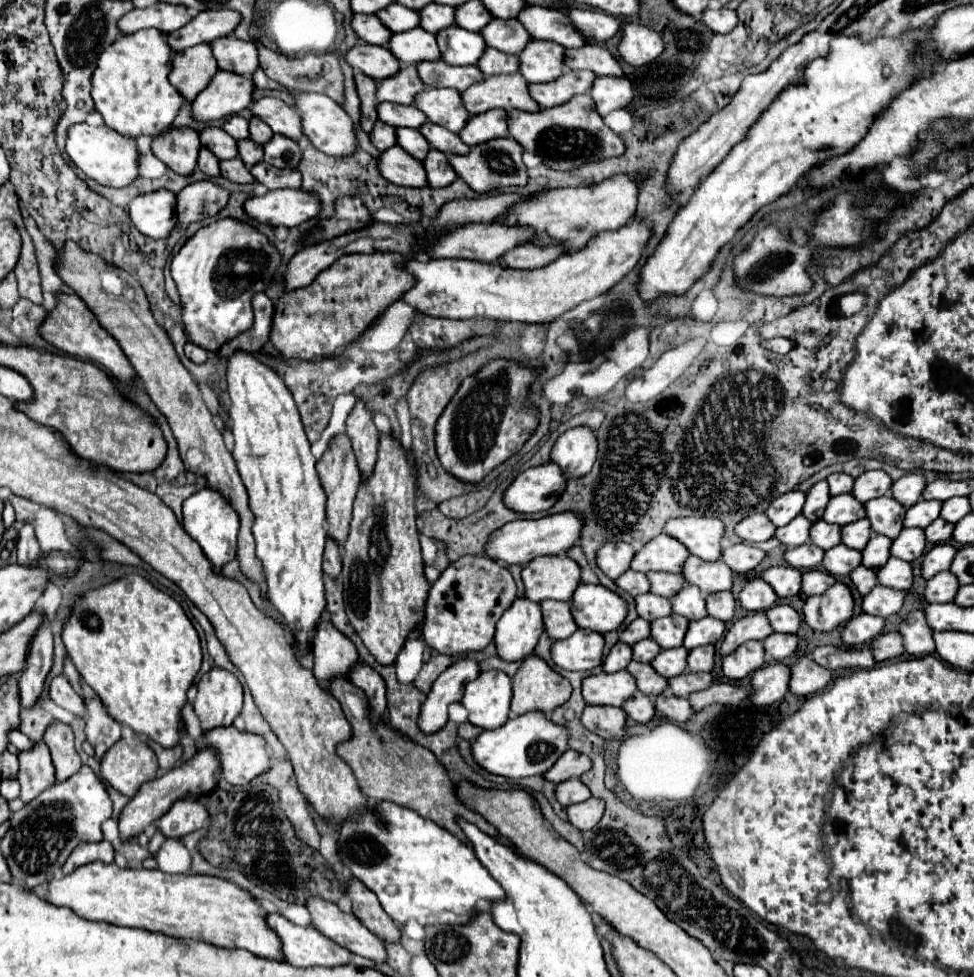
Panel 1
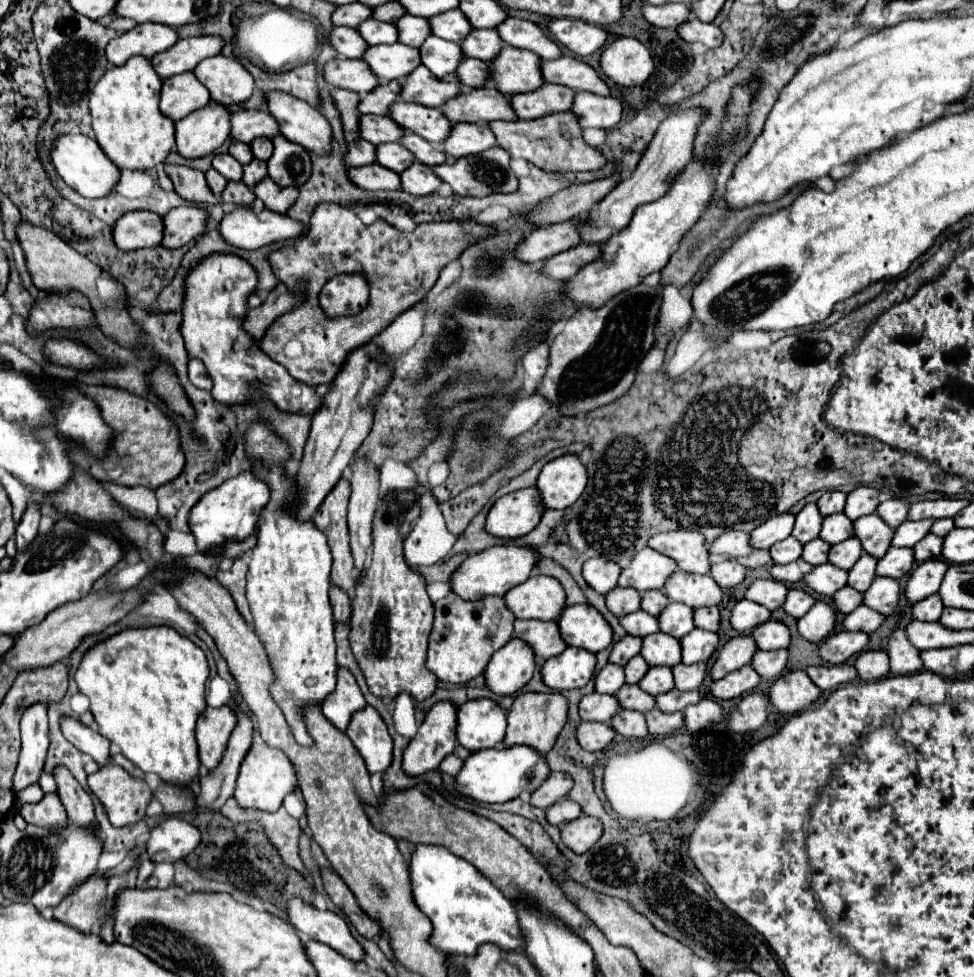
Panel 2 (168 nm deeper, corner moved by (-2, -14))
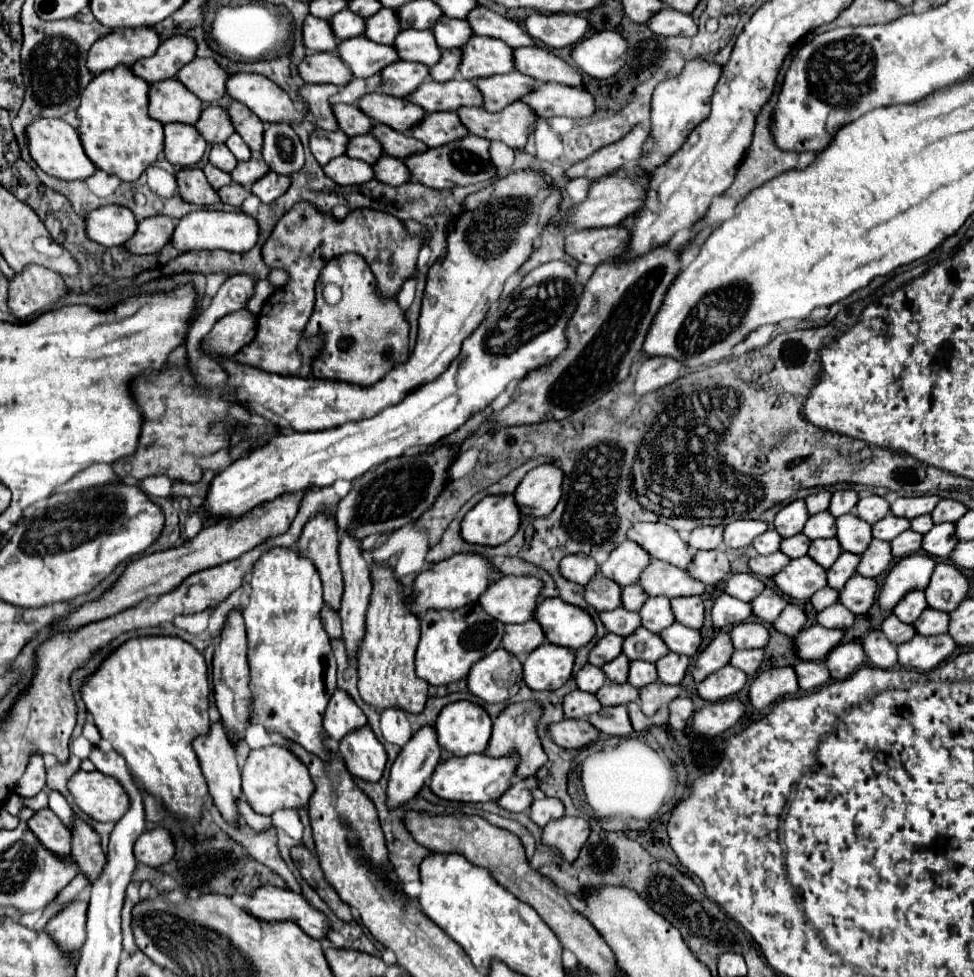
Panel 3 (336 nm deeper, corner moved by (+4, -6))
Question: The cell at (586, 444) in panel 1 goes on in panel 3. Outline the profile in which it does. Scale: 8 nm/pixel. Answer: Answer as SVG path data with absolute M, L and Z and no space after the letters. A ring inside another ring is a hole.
M558 464L532 468L514 490L516 504L524 516L546 516L562 496L564 472Z

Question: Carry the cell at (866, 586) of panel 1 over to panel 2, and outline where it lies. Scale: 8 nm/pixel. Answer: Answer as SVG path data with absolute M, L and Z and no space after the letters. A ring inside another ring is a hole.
M850 586L840 588L832 598L834 598L838 612L842 612L842 614L850 614L854 608L858 608L862 604L862 594Z

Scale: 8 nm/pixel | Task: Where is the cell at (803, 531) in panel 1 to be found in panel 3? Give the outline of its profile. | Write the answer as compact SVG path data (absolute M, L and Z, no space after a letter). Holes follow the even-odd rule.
M770 528L770 532L758 536L758 540L754 540L752 546L758 554L774 554L780 550L780 544L782 544L782 536L774 528Z

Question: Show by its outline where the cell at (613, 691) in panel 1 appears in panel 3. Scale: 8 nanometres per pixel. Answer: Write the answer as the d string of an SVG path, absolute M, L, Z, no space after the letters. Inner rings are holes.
M574 690L564 700L564 716L566 718L588 718L590 714L598 712L602 704L596 700L594 694L584 690Z

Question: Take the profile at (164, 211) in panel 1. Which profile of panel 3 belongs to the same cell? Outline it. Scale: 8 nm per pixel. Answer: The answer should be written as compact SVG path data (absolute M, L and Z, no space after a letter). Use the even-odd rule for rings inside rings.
M106 206L96 208L86 220L86 232L92 240L102 246L122 246L126 244L138 228L136 216L126 206Z

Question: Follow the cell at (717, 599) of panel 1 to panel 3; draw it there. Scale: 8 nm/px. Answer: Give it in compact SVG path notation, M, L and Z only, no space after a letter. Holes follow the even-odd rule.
M688 596L688 598L674 598L672 602L674 616L680 624L690 628L702 628L704 622L704 602L700 596Z

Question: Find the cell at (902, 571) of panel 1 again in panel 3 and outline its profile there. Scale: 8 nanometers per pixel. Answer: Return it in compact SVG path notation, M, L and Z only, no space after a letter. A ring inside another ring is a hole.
M854 574L842 588L840 602L846 604L850 612L860 616L872 608L872 604L876 602L876 594L878 594L878 582L874 578L864 578L860 574Z

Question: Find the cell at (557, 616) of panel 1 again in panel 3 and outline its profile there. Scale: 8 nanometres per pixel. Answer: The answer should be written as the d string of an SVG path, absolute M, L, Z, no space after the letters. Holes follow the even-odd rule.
M536 620L524 624L508 624L504 634L504 648L514 656L522 658L530 654L534 648L538 648L544 640L546 634L542 634L542 626Z

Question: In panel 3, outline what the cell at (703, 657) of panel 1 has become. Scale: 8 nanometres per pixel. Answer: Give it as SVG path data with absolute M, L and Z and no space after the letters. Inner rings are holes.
M676 652L666 654L664 658L660 658L656 662L660 682L664 682L664 684L680 684L686 670L688 670L688 664L690 664L688 656L680 656Z

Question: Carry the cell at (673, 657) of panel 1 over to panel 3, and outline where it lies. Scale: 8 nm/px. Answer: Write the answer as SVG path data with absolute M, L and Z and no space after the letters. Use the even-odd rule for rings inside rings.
M644 660L630 662L628 682L634 684L634 688L642 688L642 686L652 684L656 680L658 680L658 672L656 672L656 666L652 662L644 662Z

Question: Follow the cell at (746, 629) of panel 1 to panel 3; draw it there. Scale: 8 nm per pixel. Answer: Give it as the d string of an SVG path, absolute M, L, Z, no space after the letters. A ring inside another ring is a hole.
M724 632L724 634L718 634L698 656L696 660L696 666L692 670L694 674L694 680L700 682L702 678L710 676L712 672L724 668L726 664L730 664L730 658L732 658L732 652L734 652L734 646L732 646L732 638Z

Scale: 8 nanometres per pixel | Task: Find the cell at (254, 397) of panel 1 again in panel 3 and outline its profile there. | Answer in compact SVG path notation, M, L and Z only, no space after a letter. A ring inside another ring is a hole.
M274 546L256 560L250 586L250 602L242 610L242 616L248 632L250 680L254 684L252 722L260 722L266 730L298 742L308 752L312 752L314 730L314 738L322 740L322 750L312 754L328 760L322 718L336 690L336 660L320 620L324 598L318 570L296 546ZM254 716L258 716L258 720Z

